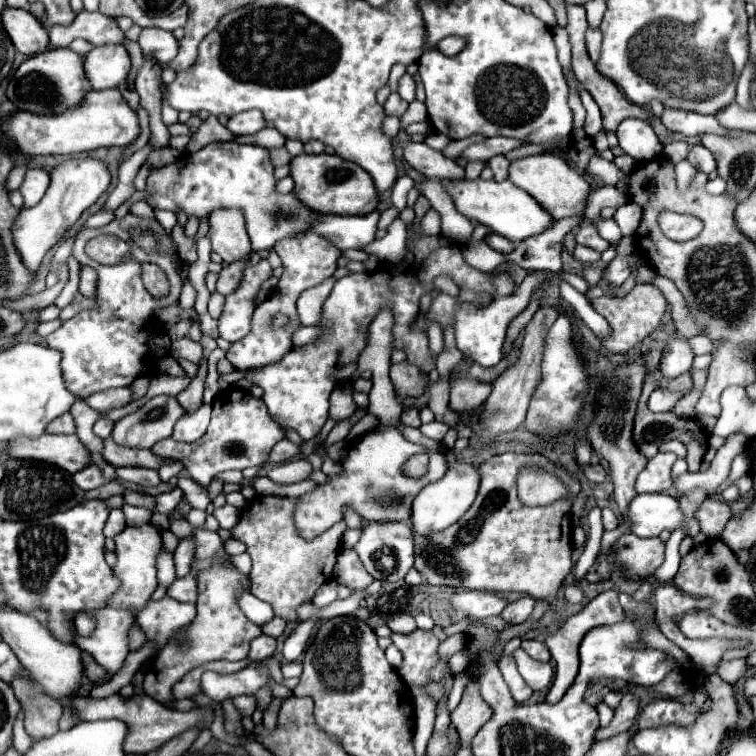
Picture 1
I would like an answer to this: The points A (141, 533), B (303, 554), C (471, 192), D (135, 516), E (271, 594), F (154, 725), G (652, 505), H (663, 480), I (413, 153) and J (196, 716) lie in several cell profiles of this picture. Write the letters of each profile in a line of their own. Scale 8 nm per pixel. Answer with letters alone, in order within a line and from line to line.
A
B E
C
D
F J
G
H
I

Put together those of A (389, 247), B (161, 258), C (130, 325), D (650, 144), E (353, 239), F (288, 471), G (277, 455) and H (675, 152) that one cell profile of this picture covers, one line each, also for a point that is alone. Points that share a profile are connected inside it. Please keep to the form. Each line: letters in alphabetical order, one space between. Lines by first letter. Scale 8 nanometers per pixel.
A
B C
D
E
F
G
H

